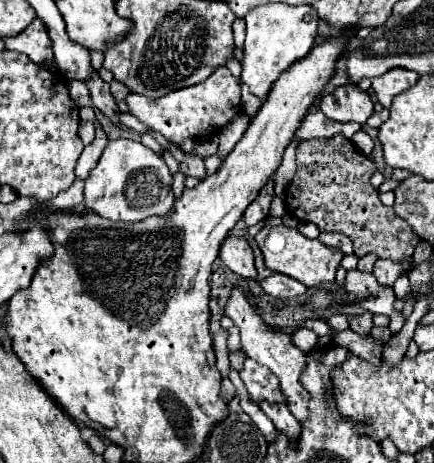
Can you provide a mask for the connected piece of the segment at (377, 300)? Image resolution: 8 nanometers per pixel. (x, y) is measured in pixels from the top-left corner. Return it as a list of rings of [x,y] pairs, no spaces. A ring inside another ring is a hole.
[[[359,269],[347,271],[345,277],[345,291],[350,300],[356,302],[371,313],[383,313],[389,315],[391,331],[401,331],[405,319],[401,311],[393,311],[395,293],[391,287],[383,287],[377,283],[373,273],[363,273]]]

